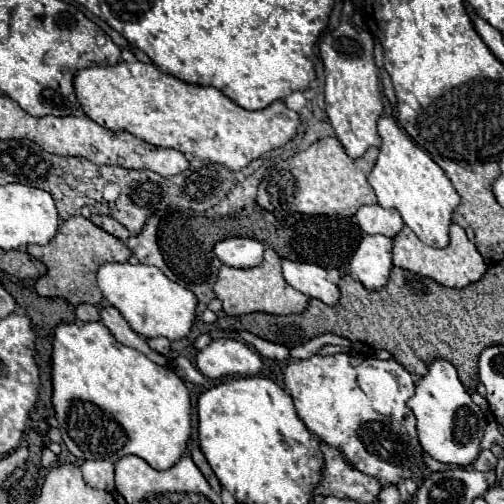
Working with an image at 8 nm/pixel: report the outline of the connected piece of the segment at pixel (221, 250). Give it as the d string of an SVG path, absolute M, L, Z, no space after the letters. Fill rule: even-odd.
M226 238L214 244L218 260L232 268L254 268L262 262L264 244L254 238Z

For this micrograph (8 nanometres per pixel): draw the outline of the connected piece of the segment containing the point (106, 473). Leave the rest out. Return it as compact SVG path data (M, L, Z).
M86 460L80 470L88 486L98 490L114 490L114 464L106 460Z

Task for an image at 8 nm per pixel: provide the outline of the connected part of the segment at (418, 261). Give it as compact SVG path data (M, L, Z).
M458 224L450 226L450 244L446 248L442 248L442 250L422 244L408 226L404 226L394 236L392 244L394 244L394 250L392 250L392 254L394 254L394 266L400 266L404 270L428 276L428 278L436 280L438 284L444 284L444 286L450 286L450 288L464 288L470 282L480 280L484 276L486 268L488 268L486 262L484 262L484 258L478 254L476 246L466 238L466 232Z

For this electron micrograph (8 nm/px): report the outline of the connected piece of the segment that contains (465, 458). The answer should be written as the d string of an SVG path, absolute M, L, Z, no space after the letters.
M436 358L428 366L428 374L416 382L416 392L406 404L416 416L418 440L426 454L438 462L454 466L470 466L476 460L486 428L486 416L472 402L470 394L458 380L456 368L448 360Z

